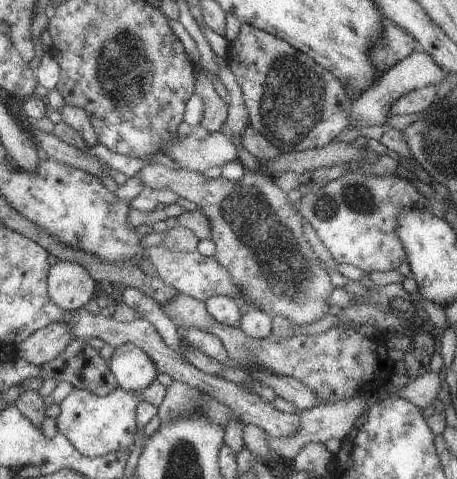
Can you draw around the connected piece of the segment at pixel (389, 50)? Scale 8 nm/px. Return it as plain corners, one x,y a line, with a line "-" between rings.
382,17
381,21
381,33
367,50
367,55
377,72
385,73
390,66
393,67
412,52
422,51
423,48
406,29
402,30
394,21
386,17

